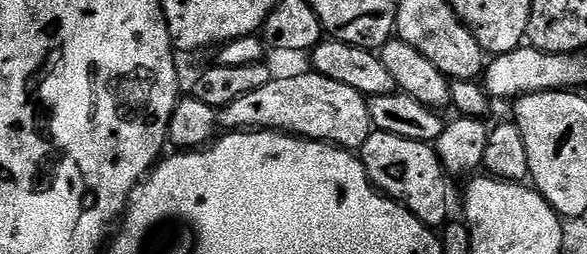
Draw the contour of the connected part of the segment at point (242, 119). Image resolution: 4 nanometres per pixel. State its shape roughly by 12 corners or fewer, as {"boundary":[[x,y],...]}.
{"boundary":[[317,72],[271,77],[218,110],[276,130],[361,151],[367,95]]}

